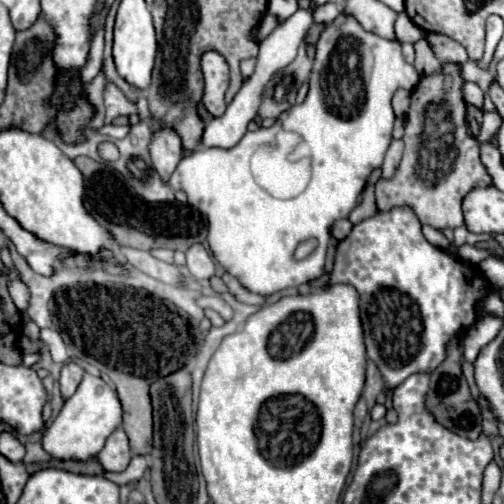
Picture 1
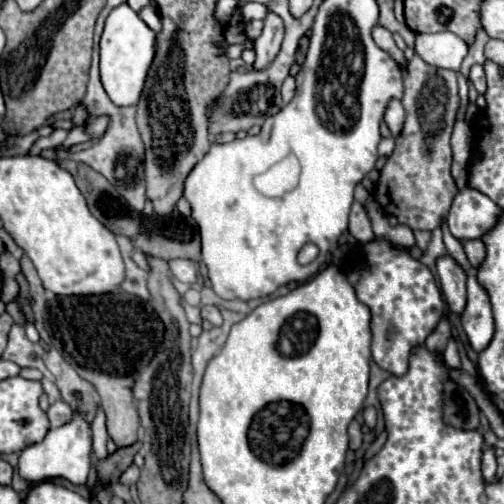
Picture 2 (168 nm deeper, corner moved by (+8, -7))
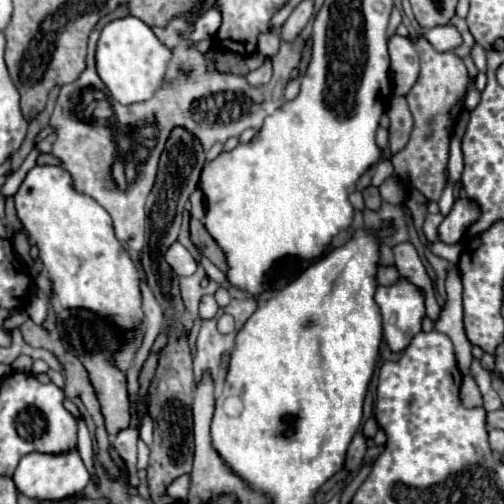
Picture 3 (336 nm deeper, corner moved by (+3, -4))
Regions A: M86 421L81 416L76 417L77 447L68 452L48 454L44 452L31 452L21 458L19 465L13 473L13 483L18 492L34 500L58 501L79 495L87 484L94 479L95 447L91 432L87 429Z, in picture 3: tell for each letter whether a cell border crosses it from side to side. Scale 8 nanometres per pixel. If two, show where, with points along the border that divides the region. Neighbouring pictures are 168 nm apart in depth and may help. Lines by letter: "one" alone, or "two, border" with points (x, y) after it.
A: two, border (77, 447), (82, 462), (93, 476)

